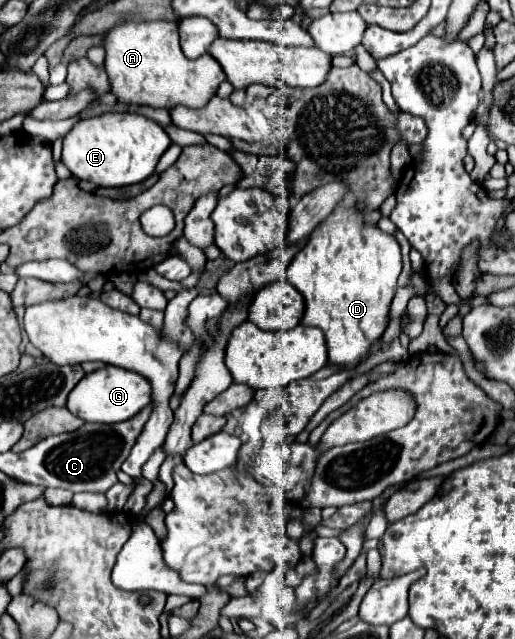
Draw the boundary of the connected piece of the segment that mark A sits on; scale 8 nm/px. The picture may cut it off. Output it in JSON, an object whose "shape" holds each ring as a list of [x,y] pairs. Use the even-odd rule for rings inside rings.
{"shape":[[[170,21],[124,23],[124,25],[120,25],[120,27],[110,29],[110,31],[106,33],[106,61],[104,61],[104,65],[106,65],[106,71],[108,71],[108,75],[110,75],[110,93],[116,95],[118,103],[124,103],[124,105],[146,105],[146,107],[156,107],[156,109],[158,109],[158,107],[164,107],[164,109],[168,109],[168,111],[174,109],[174,107],[178,107],[178,105],[196,107],[196,109],[198,109],[198,107],[204,107],[204,105],[216,95],[220,83],[226,79],[222,67],[218,65],[216,59],[212,59],[212,55],[202,55],[202,57],[198,57],[198,59],[188,59],[188,57],[182,53],[182,49],[180,49],[180,39],[178,39],[178,25],[176,25],[176,23],[170,23]]]}

